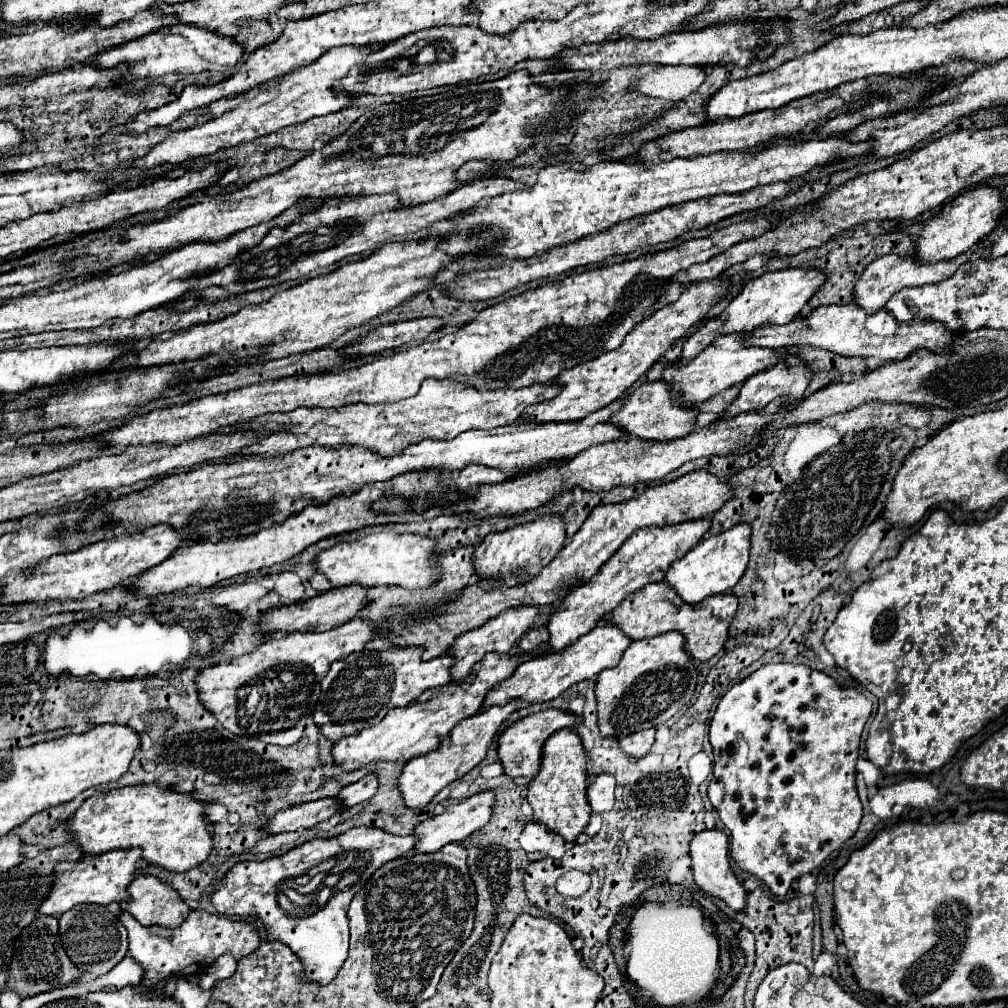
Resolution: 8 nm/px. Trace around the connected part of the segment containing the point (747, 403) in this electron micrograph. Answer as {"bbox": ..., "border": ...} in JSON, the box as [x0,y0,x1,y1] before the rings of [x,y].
{"bbox":[736,363,810,413],"border":[[[804,363],[798,365],[776,365],[768,371],[756,373],[744,381],[736,405],[738,413],[762,411],[770,401],[784,397],[784,403],[798,403],[810,383],[808,367]]]}

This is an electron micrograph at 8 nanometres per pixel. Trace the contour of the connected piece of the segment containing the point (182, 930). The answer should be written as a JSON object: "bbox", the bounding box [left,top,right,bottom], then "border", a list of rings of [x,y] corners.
{"bbox":[118,909,260,983],"border":[[[120,909],[118,915],[122,925],[128,929],[128,953],[138,965],[142,965],[144,979],[152,983],[168,977],[198,975],[204,973],[220,955],[230,953],[240,959],[260,947],[260,933],[252,923],[216,917],[200,909],[190,911],[188,919],[180,927],[144,927],[124,909]]]}

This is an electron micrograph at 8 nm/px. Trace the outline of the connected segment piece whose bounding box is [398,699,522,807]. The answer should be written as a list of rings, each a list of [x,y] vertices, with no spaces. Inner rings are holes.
[[[510,699],[504,705],[492,705],[492,707],[484,709],[482,713],[476,713],[476,715],[464,719],[446,737],[446,741],[444,741],[446,747],[438,747],[432,753],[426,753],[426,755],[420,755],[416,759],[410,759],[406,763],[400,779],[398,779],[398,785],[400,785],[400,791],[402,791],[404,803],[408,807],[424,807],[426,803],[430,803],[430,799],[440,789],[444,789],[448,783],[460,779],[462,775],[466,775],[468,771],[472,771],[480,761],[484,761],[492,737],[496,735],[496,731],[502,725],[502,721],[506,721],[514,711],[518,711],[520,701],[522,699]]]

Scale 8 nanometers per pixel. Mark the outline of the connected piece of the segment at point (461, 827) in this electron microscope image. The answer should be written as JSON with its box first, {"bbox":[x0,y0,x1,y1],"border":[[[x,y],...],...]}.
{"bbox":[414,789,494,853],"border":[[[488,789],[484,793],[476,793],[460,803],[454,803],[450,807],[444,809],[444,813],[426,819],[424,823],[416,825],[414,835],[416,835],[416,851],[420,853],[434,853],[438,849],[442,849],[446,843],[460,843],[464,841],[468,835],[472,835],[474,831],[478,831],[480,827],[484,827],[494,815],[494,791]]]}

